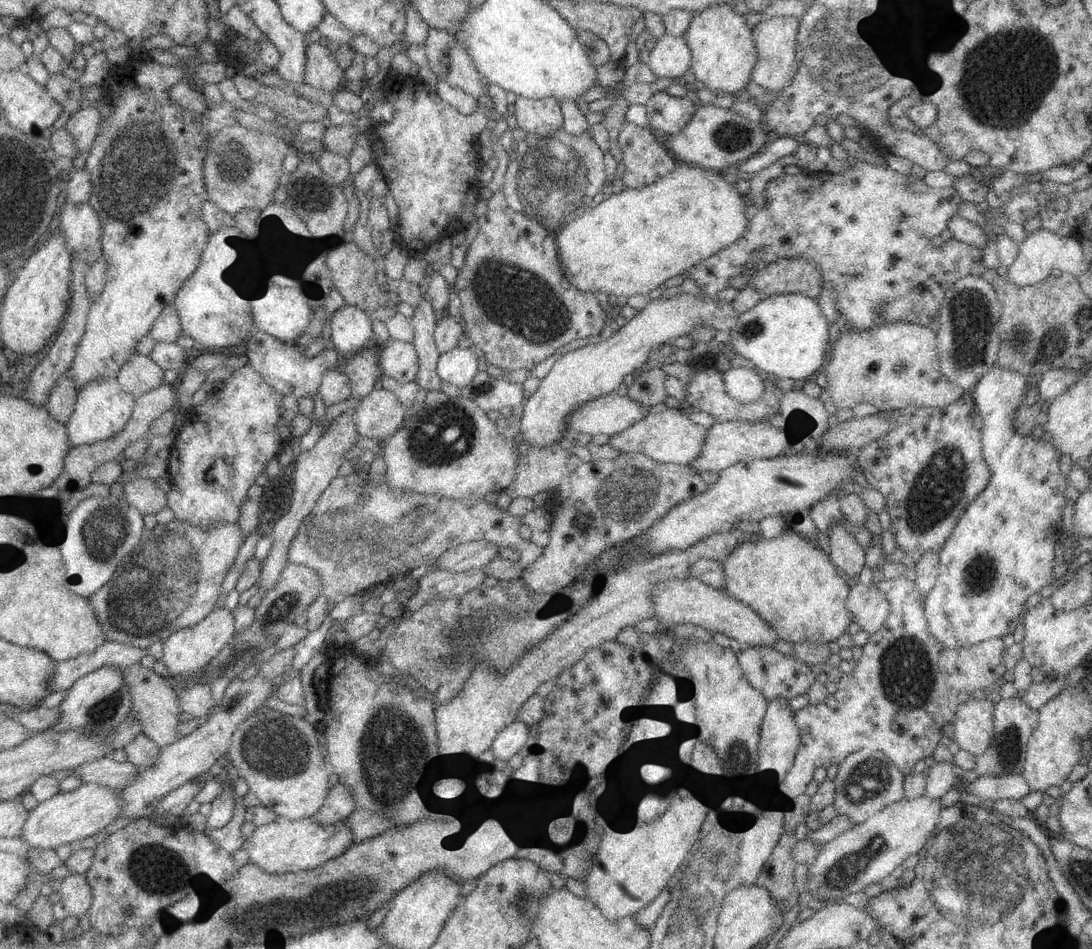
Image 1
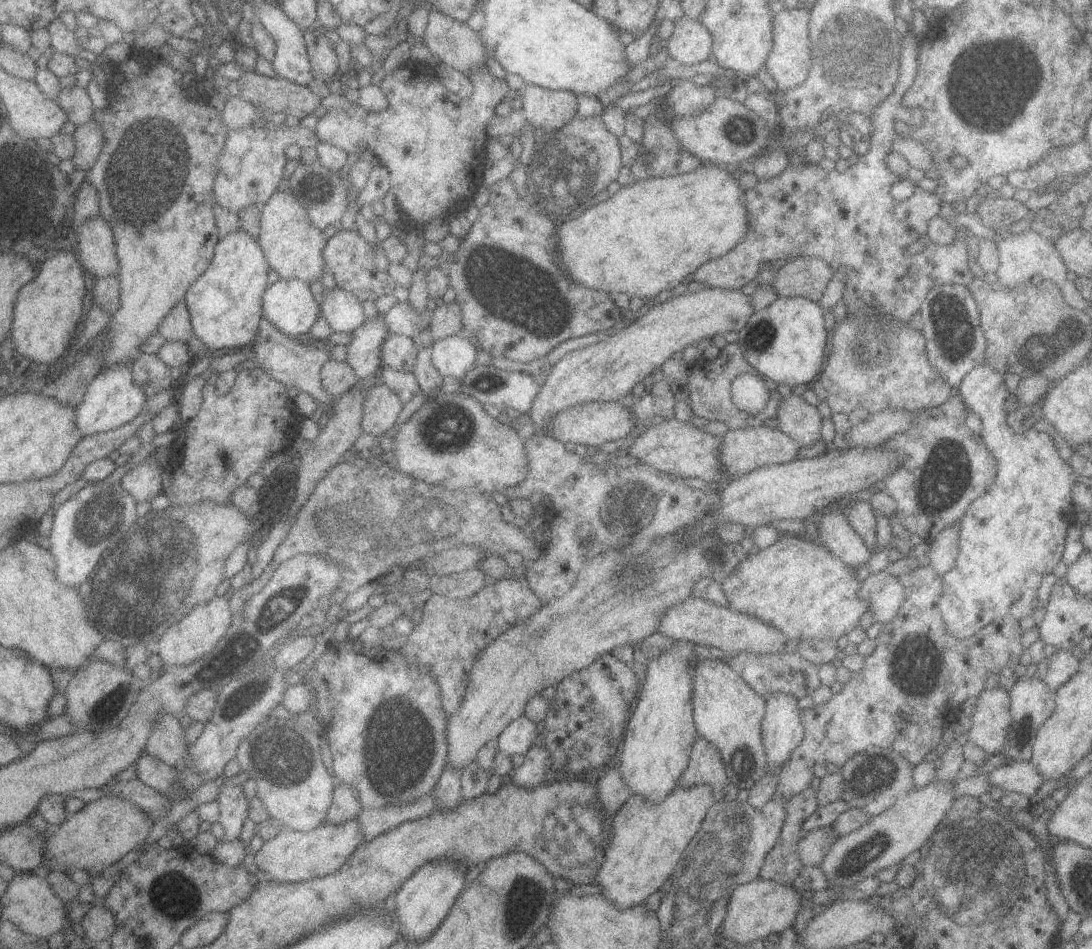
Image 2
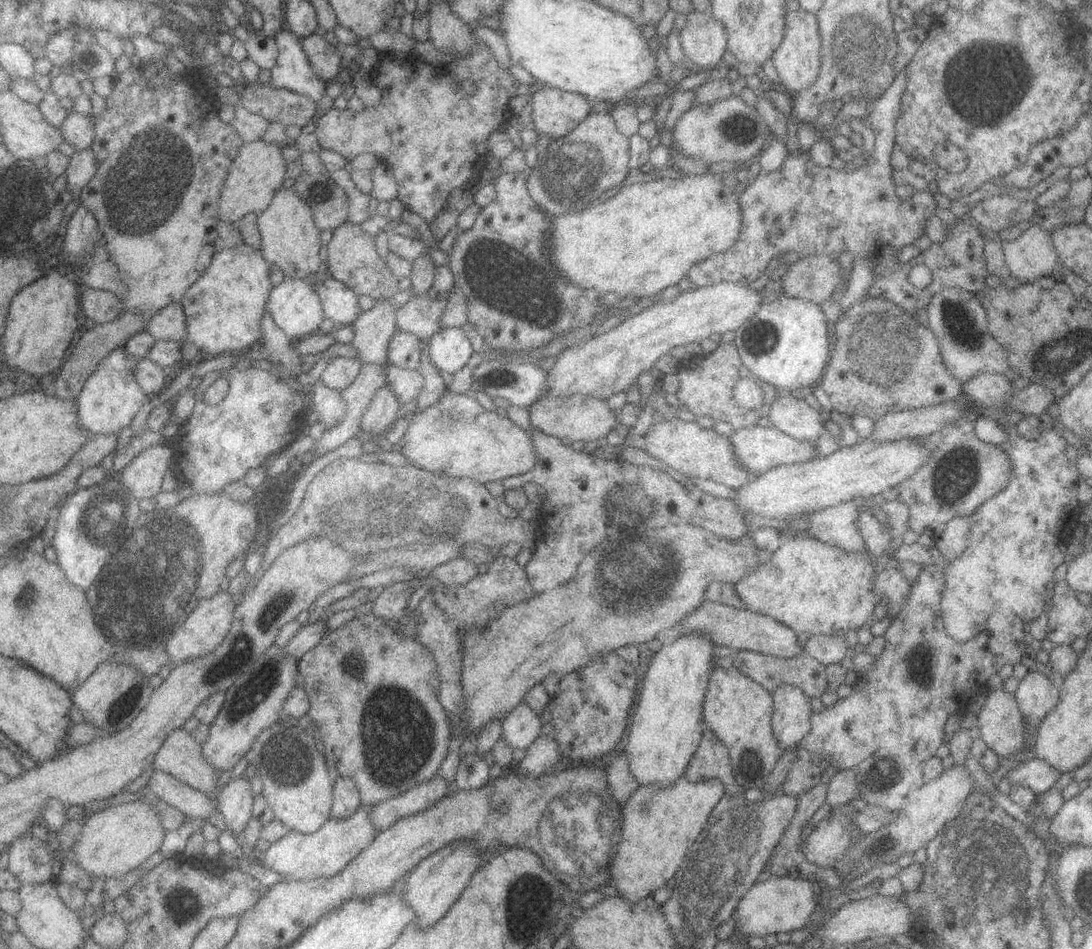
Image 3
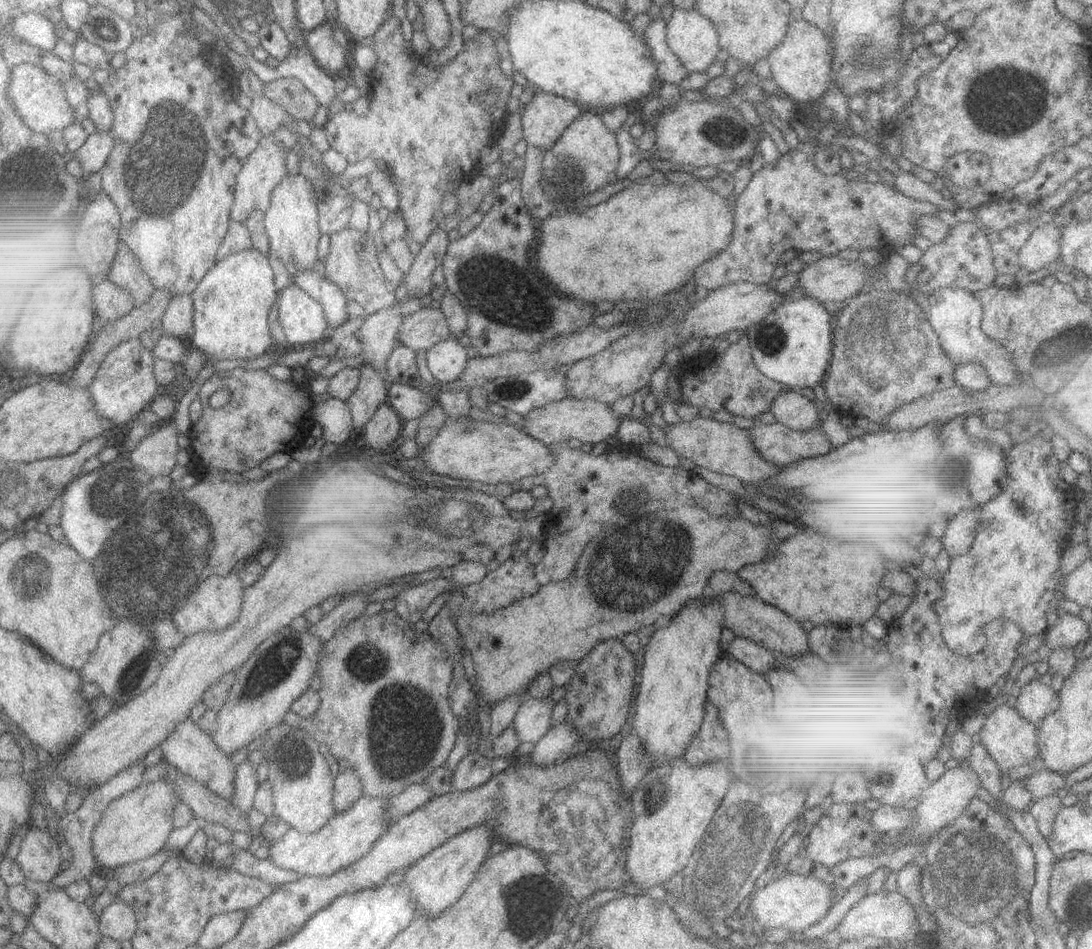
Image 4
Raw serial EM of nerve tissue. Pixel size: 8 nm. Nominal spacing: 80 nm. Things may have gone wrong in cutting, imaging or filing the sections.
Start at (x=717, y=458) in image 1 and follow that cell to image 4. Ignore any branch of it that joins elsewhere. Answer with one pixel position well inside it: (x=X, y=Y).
(x=778, y=443)

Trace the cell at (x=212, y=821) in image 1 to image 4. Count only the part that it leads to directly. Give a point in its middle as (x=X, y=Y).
(x=246, y=783)

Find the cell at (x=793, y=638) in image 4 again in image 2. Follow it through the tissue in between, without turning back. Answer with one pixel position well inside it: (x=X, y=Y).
(x=698, y=621)

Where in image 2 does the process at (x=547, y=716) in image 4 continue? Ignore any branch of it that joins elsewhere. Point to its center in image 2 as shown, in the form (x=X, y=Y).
(x=518, y=738)

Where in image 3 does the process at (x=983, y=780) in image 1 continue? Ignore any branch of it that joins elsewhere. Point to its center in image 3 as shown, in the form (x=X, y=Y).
(x=1038, y=775)

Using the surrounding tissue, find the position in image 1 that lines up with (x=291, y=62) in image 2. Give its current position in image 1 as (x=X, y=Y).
(x=293, y=68)

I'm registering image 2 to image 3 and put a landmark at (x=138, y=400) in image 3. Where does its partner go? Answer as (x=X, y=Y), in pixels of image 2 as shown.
(x=144, y=400)

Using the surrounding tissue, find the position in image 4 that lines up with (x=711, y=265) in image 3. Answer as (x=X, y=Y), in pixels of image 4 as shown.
(x=715, y=266)

